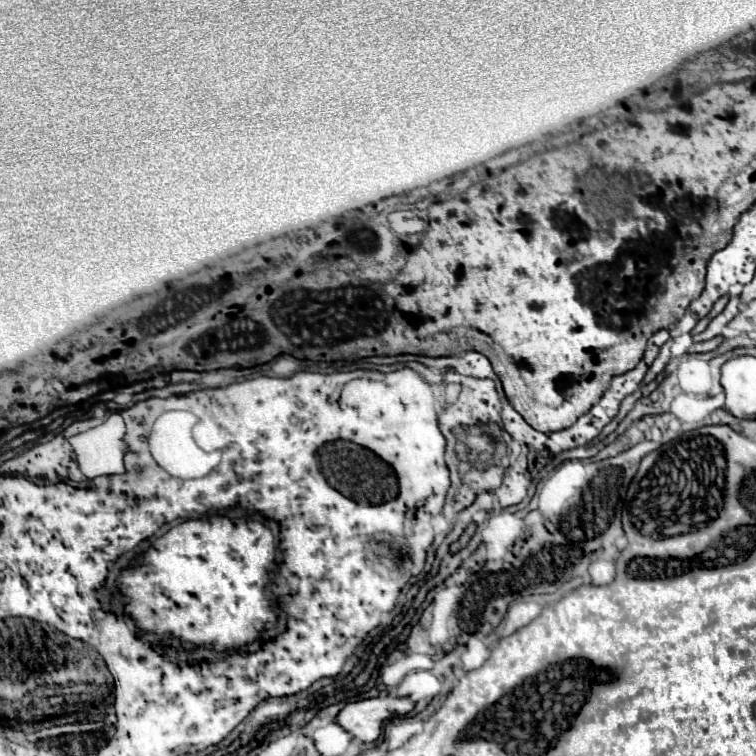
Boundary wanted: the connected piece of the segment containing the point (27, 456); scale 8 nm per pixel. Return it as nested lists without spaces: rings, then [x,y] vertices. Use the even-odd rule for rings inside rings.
[[[63,435],[59,439],[53,439],[53,443],[35,445],[23,452],[21,455],[5,462],[2,465],[3,472],[13,475],[27,475],[35,479],[35,471],[38,471],[38,478],[61,479],[63,472],[69,471],[71,476],[67,479],[75,483],[85,482],[87,479],[81,473],[78,465],[73,461],[73,451]]]

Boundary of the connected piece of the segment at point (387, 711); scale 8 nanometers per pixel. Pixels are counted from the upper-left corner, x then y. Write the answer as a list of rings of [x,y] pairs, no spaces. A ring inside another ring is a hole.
[[[375,697],[375,699],[361,699],[355,703],[347,703],[339,715],[337,723],[355,739],[361,743],[373,743],[381,735],[381,727],[387,719],[401,717],[413,709],[413,701],[399,697]]]

